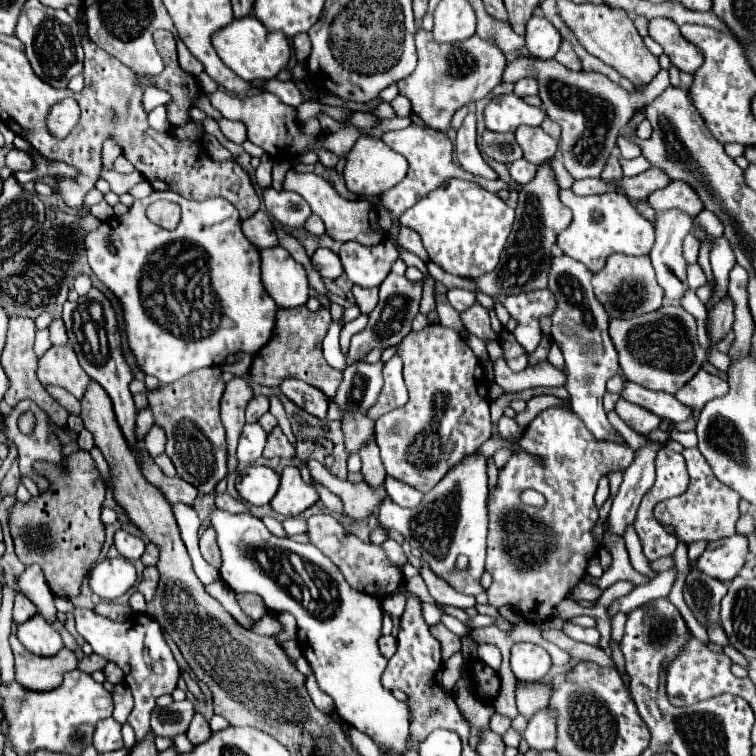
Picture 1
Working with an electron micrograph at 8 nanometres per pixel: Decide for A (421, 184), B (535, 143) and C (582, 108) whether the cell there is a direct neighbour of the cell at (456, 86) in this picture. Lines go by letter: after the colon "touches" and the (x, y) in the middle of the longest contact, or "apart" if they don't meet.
A: touches (438, 129)
B: apart
C: touches (503, 70)

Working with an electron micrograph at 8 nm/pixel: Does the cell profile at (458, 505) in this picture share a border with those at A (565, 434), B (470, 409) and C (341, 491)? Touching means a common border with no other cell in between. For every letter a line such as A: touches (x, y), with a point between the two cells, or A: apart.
A: touches (487, 531)
B: touches (450, 469)
C: touches (379, 504)

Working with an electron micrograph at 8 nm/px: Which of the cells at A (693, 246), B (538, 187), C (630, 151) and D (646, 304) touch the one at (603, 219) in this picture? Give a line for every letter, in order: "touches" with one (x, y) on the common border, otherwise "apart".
A: apart
B: touches (569, 209)
C: apart
D: touches (620, 253)

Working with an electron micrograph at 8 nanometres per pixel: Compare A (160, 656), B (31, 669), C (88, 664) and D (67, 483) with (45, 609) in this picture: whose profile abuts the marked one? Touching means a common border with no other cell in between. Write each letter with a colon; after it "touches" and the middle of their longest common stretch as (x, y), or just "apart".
A: touches (54, 604)
B: apart
C: apart
D: touches (44, 577)

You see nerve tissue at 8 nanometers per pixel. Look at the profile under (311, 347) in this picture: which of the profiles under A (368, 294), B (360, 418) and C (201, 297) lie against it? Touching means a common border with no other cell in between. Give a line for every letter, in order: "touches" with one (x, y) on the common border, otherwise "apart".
A: apart
B: touches (339, 384)
C: touches (271, 334)

